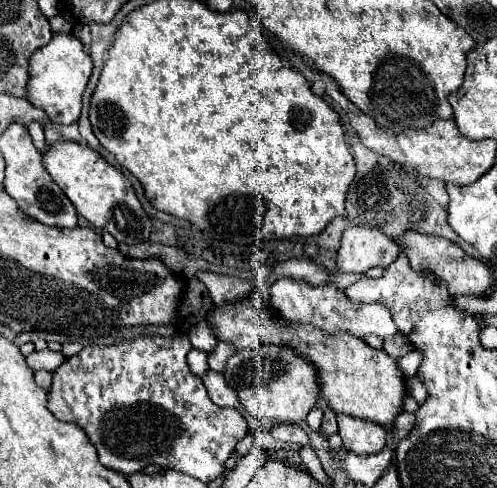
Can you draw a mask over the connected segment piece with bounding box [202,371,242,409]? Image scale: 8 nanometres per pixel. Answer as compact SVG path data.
M208 371L208 375L202 381L206 385L206 391L208 391L210 399L216 405L220 405L220 407L234 407L234 409L238 409L242 405L240 397L236 395L236 391L232 391L232 387L228 387L224 375L220 375L216 371Z

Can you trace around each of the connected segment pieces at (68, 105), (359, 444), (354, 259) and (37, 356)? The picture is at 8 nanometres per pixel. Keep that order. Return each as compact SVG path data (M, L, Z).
M54 33L52 41L46 47L34 51L34 55L30 57L28 73L30 73L30 81L28 81L30 85L26 99L38 109L42 109L52 123L62 123L62 125L76 123L82 111L82 95L92 75L92 59L84 51L76 35Z
M338 415L338 427L344 441L344 449L358 455L374 455L386 447L384 427L378 423L364 423L364 419L352 419L348 415Z
M352 227L344 231L338 249L336 269L340 273L364 275L372 267L388 267L398 257L398 247L392 237L376 227Z
M44 349L44 351L34 351L26 357L26 363L32 371L56 371L62 363L64 363L64 355L62 353L54 353L50 349Z

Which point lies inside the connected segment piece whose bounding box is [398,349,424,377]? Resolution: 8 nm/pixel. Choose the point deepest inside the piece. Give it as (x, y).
(409, 363)

